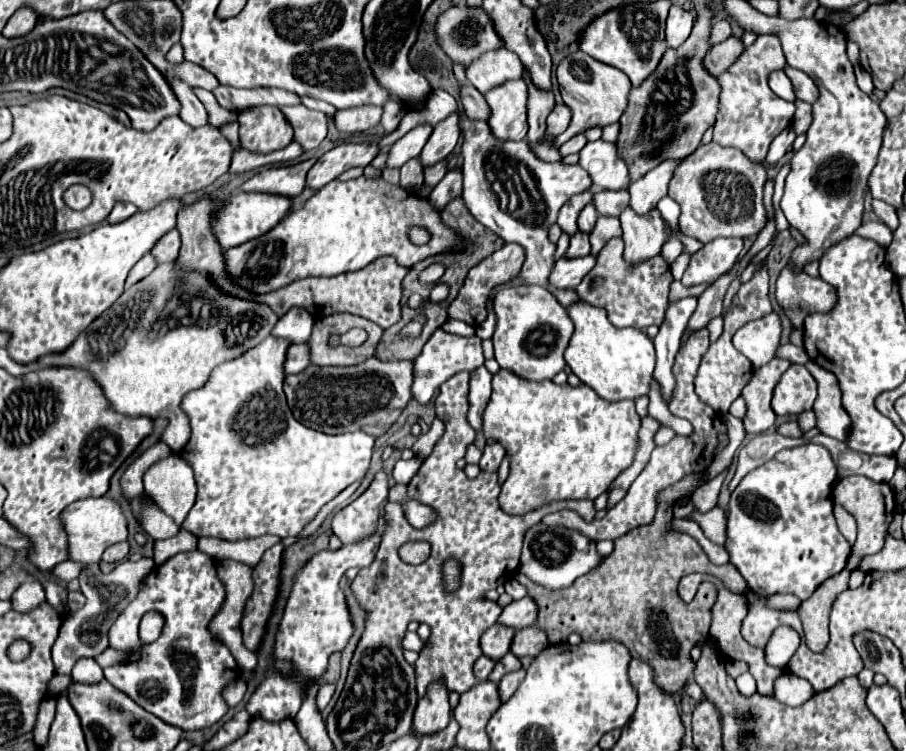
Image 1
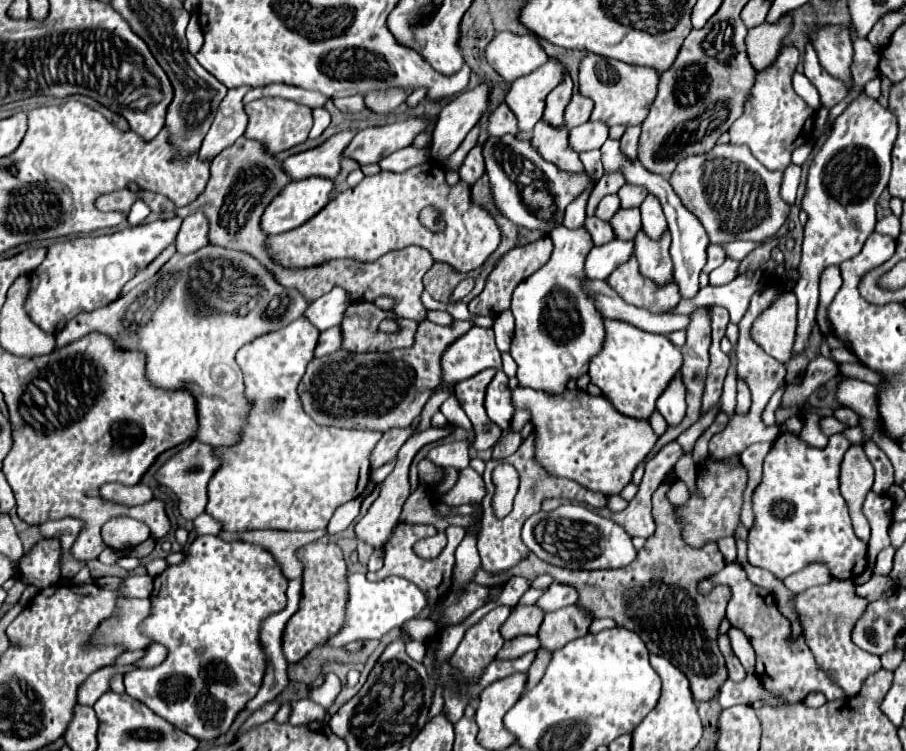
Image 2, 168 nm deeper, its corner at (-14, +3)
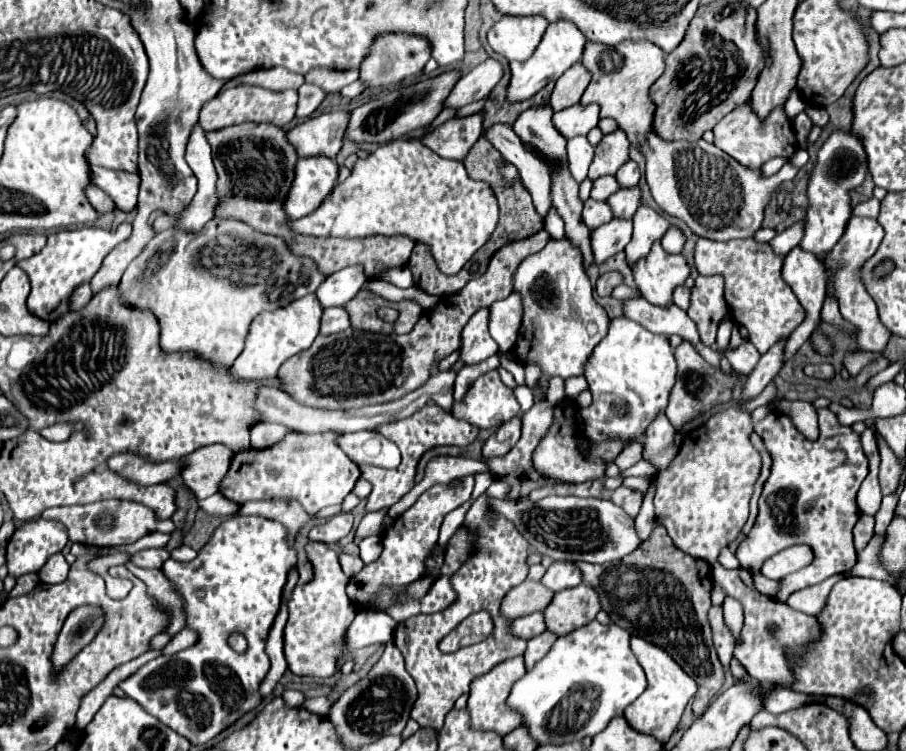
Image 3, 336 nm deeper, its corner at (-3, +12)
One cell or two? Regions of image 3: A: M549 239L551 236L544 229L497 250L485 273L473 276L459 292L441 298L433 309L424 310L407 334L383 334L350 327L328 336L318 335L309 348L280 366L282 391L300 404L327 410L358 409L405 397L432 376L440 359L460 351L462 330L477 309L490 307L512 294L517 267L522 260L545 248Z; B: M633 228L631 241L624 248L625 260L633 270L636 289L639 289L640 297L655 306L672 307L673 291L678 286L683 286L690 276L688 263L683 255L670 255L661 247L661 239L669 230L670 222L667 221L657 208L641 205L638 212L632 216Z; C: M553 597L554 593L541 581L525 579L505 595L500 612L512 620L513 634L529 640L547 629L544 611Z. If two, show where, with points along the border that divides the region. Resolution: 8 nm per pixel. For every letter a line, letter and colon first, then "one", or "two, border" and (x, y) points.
A: one
B: two, border (659, 241), (657, 240), (652, 245), (648, 254), (632, 269)
C: two, border (543, 611), (533, 611), (512, 620)

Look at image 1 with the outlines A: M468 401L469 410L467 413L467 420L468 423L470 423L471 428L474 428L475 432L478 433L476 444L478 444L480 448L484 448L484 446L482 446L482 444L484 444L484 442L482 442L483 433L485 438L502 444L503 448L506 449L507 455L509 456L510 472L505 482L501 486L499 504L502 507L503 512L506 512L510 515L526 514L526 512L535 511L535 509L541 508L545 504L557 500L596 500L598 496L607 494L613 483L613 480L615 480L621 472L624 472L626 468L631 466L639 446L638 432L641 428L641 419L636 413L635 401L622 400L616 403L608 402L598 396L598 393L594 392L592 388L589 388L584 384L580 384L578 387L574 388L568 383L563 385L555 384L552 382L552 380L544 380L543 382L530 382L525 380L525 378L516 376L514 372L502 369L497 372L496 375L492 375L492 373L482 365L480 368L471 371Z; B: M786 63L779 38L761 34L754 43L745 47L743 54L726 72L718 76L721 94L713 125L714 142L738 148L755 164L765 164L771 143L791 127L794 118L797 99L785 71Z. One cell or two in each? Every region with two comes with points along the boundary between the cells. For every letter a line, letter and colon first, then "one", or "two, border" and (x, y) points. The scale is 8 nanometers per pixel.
A: two, border (493, 375), (490, 383), (490, 397), (482, 413), (483, 432)
B: two, border (784, 69), (775, 69), (768, 76), (768, 84), (779, 97), (794, 103)

